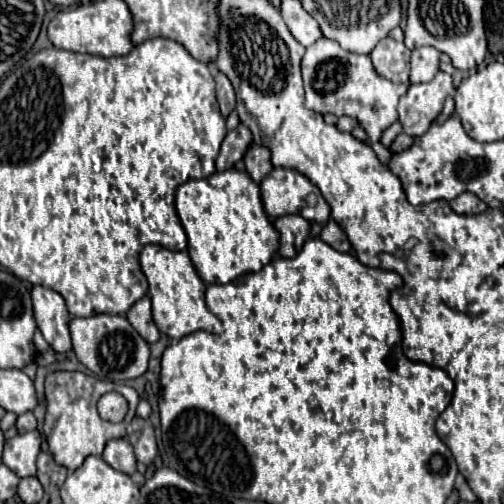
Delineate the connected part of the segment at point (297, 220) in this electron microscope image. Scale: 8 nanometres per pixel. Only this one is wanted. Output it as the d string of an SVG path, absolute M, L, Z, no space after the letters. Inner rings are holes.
M289 214L275 220L275 230L279 232L279 256L291 258L299 254L309 236L309 222L297 214Z

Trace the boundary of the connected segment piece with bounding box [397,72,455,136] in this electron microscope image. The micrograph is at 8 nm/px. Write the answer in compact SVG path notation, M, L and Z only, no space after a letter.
M437 72L431 82L411 84L403 100L399 100L399 122L409 136L421 136L443 110L443 102L453 94L453 80L445 72Z

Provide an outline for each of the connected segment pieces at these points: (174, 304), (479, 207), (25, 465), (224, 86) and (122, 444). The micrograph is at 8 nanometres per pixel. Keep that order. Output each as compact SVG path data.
M155 244L143 246L139 254L141 270L149 282L149 298L153 304L153 322L161 334L169 338L183 338L191 332L205 330L221 332L221 320L205 306L205 282L197 276L187 252L173 252Z
M463 192L461 196L453 198L449 202L449 206L457 212L457 214L479 214L487 208L487 204L483 200L479 200L475 194L471 192Z
M37 430L17 434L5 442L3 464L7 464L19 478L35 476L35 460L41 450L41 434Z
M221 72L215 74L215 88L217 88L217 102L219 102L219 108L221 108L221 116L227 118L233 108L235 108L235 92L233 92L233 86L229 82L229 78Z
M125 438L109 440L103 450L103 460L119 472L125 472L125 474L135 472L135 454L133 454L131 444Z

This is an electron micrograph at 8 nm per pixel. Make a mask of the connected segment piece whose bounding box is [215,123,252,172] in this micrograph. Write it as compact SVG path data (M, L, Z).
M243 123L229 131L221 144L215 163L216 170L221 172L234 167L243 158L251 142L251 131Z

